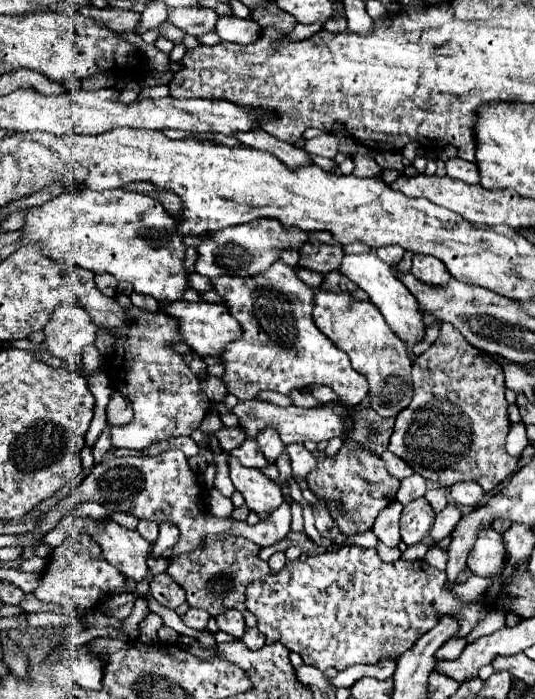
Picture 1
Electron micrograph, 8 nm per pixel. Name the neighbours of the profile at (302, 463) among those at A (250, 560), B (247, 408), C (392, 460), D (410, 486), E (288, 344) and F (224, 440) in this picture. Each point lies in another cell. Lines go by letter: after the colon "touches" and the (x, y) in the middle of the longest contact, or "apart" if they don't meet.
A: apart
B: touches (294, 443)
C: apart
D: apart
E: apart
F: apart

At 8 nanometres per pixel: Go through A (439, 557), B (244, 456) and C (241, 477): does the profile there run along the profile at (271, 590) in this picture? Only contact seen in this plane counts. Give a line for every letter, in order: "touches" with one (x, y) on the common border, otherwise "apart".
A: touches (434, 565)
B: apart
C: apart

